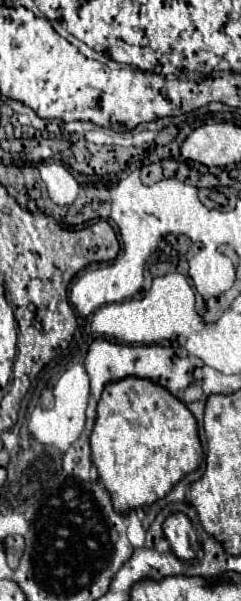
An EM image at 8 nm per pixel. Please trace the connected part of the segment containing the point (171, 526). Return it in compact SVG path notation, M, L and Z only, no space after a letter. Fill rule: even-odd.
M182 512L170 514L164 522L164 536L168 538L170 548L178 558L190 560L196 556L198 540L196 540L194 526L190 524L186 514L182 514Z

